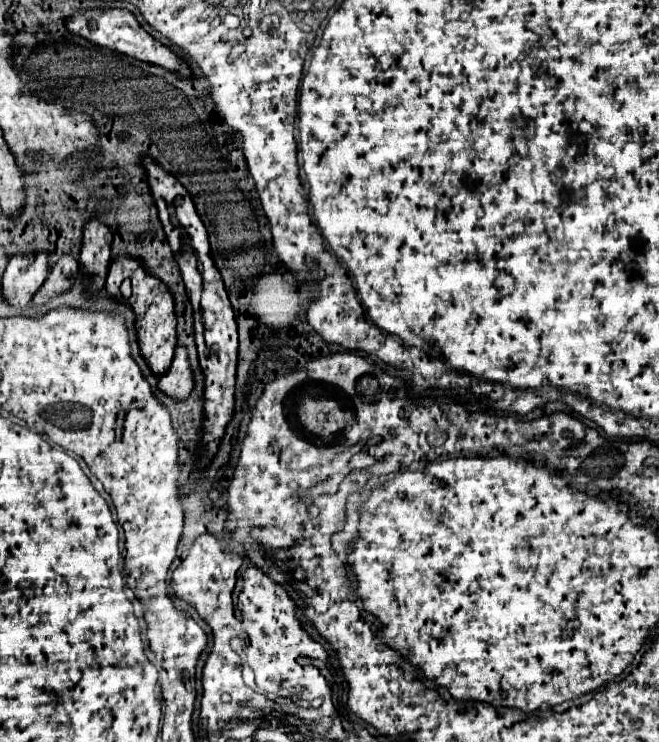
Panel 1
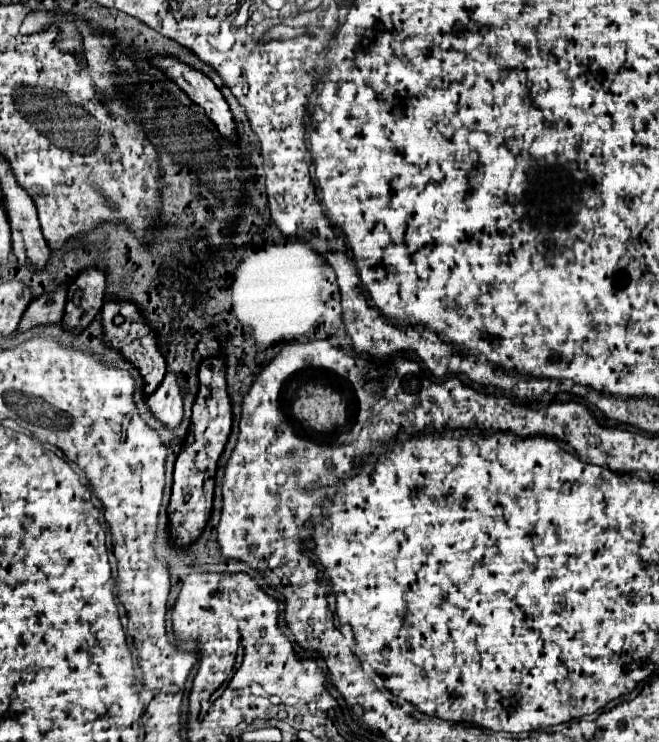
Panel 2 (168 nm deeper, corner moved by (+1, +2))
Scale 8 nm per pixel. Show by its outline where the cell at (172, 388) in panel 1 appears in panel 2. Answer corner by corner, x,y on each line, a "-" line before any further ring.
168,372
158,390
148,396
148,408
168,428
176,428
182,422
182,404
184,402
178,376
174,372

